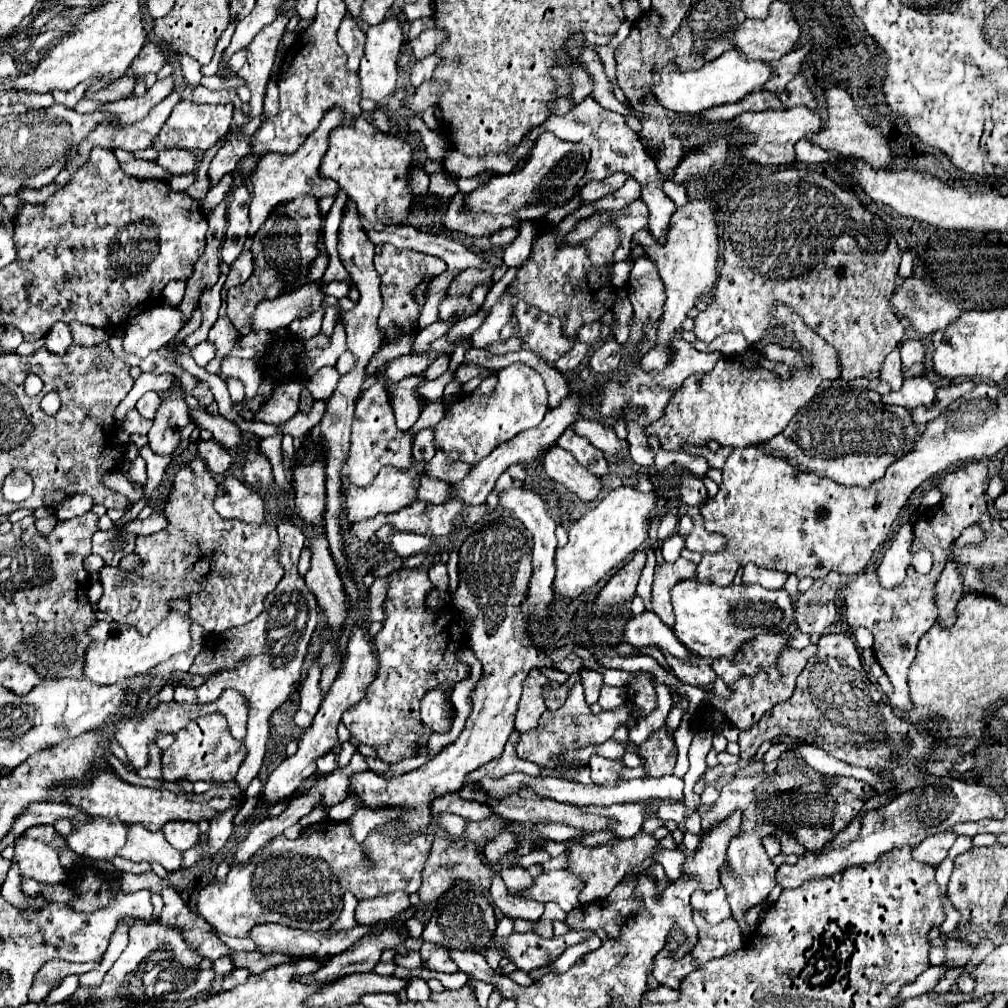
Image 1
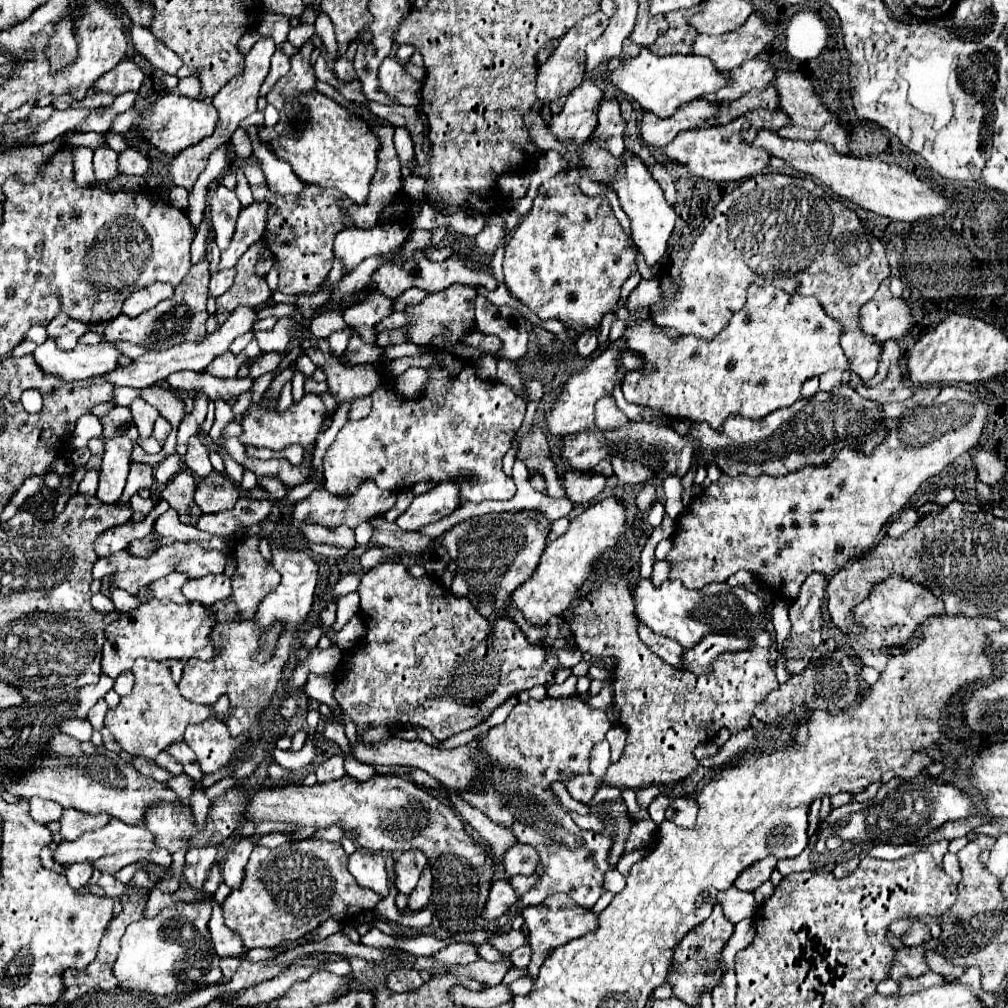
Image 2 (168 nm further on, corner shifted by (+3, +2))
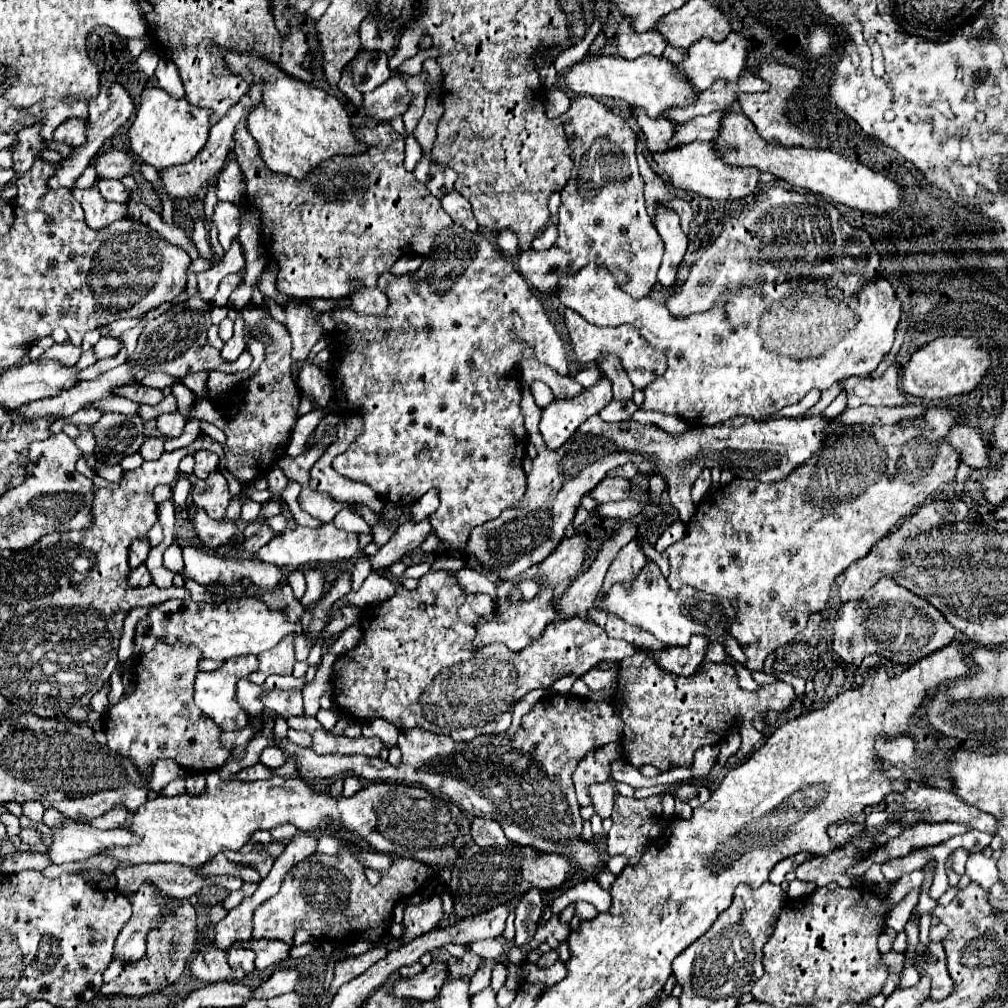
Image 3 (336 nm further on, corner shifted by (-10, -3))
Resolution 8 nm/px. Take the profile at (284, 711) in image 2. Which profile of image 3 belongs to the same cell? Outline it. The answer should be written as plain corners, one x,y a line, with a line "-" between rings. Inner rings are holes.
271,691
263,695
263,705
285,719
303,715
303,701
297,691

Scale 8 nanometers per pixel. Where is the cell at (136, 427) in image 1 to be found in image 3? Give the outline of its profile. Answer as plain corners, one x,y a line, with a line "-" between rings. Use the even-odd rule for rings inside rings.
105,413
95,425
93,435
97,439
95,457
117,463
117,457
137,453
143,445
143,419
139,415

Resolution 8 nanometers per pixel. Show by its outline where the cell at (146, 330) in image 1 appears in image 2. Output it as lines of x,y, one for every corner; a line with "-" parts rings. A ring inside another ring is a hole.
48,338
34,350
32,356
44,374
58,376
64,382
76,382
100,376
116,368
120,352
110,342
102,342
96,346
78,344
74,350
62,352
56,348
54,340

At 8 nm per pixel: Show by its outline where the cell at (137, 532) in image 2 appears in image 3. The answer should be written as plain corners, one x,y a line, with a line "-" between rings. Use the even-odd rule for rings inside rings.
147,537
135,539
131,543
131,547
129,547
129,565
137,567
139,563
143,563
147,559
147,555
149,555
149,549
151,549
151,545
149,545

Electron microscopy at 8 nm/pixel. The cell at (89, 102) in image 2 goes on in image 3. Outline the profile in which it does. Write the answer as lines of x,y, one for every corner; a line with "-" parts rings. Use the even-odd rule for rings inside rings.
73,117
73,119
63,121
55,129
53,137
55,137
55,141
63,141
63,143
67,143
71,147
79,147
87,139
87,127
89,127
89,121
87,119
75,119

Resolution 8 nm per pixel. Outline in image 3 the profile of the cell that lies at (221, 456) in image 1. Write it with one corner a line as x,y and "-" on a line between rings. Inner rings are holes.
199,449
195,451
195,475
197,479
207,479
219,465
219,457
211,451
205,451
205,449

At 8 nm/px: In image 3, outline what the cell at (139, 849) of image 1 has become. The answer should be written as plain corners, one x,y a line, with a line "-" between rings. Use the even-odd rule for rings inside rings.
65,819
63,827
59,831
53,831
53,843
49,847
49,855
53,863
63,865
73,861
87,861
93,855
99,855
115,845
127,847
137,843
141,843
141,837
125,827
101,831
101,829

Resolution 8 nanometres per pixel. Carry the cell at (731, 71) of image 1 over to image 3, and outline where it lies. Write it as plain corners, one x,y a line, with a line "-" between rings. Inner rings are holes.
609,55
589,57
575,63
567,71
565,85
575,95
591,95
595,99
601,97
625,99
629,105
645,109
651,119
661,117
667,109
687,107
689,103
695,103
699,97
699,91
691,85
691,81
683,75
683,71
675,63
655,55
641,55
631,61
621,57
609,57

